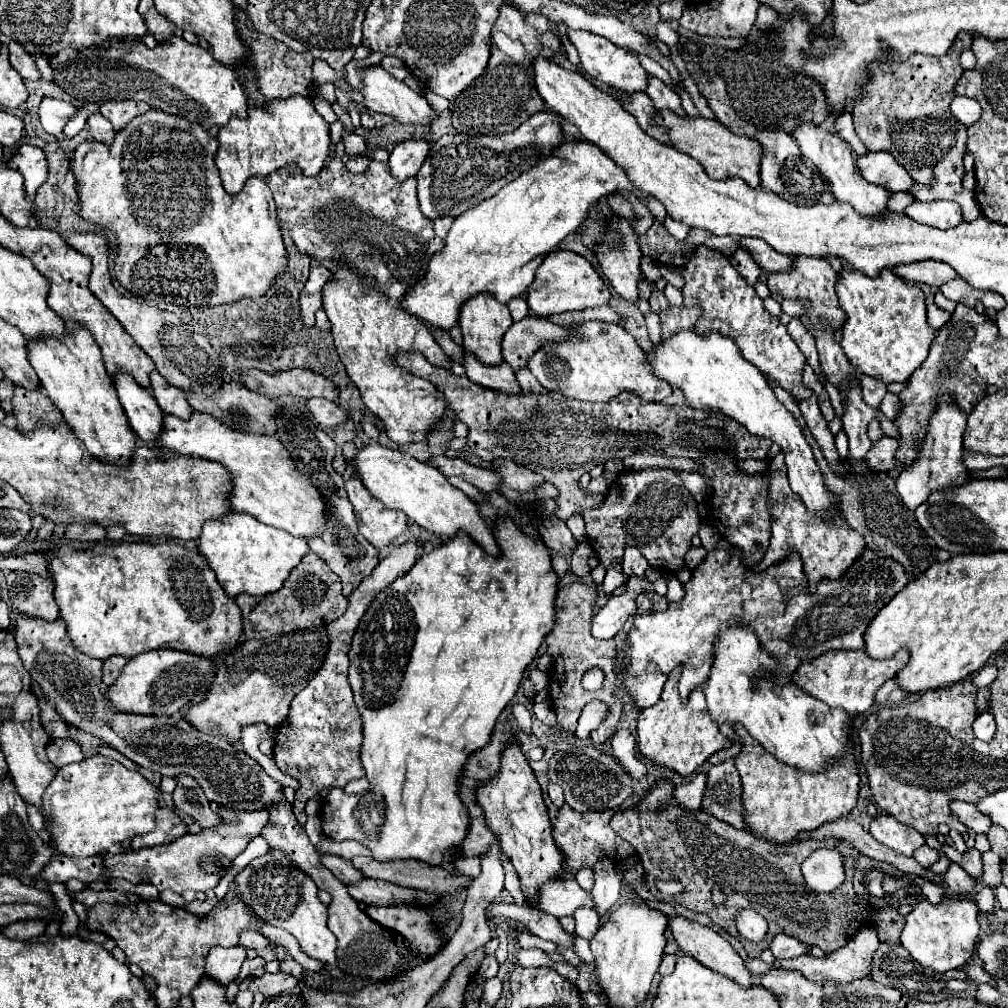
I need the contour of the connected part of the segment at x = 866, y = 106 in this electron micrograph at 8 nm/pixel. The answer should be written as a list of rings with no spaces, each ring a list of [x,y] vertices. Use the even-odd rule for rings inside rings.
[[[974,32],[959,33],[943,57],[913,53],[905,63],[873,61],[871,77],[861,87],[861,97],[853,105],[855,133],[869,151],[887,151],[917,177],[913,197],[919,201],[953,199],[963,209],[963,221],[981,215],[973,191],[963,189],[963,155],[967,147],[967,127],[951,113],[949,105],[955,97],[955,85],[963,75],[959,54],[970,49]]]

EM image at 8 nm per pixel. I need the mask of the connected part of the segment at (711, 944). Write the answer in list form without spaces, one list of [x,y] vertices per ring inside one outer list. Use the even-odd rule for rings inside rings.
[[[669,917],[669,927],[673,931],[673,937],[677,939],[679,943],[679,949],[685,953],[685,955],[691,955],[695,957],[701,965],[709,967],[711,971],[723,975],[723,977],[729,977],[733,979],[737,985],[741,985],[743,989],[749,989],[753,985],[753,977],[749,973],[749,969],[745,967],[745,961],[737,955],[737,951],[721,937],[717,935],[713,929],[709,927],[703,927],[699,923],[693,923],[693,921],[687,921],[683,917]]]

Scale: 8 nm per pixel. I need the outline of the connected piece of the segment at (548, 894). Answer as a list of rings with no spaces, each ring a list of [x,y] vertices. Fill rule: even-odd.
[[[547,881],[539,887],[539,895],[533,901],[533,907],[553,915],[573,915],[579,905],[593,907],[593,901],[587,891],[579,889],[577,881]]]

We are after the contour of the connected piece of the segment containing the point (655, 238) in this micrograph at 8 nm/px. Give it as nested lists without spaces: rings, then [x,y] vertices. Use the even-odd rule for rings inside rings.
[[[655,221],[653,227],[645,237],[639,237],[639,245],[645,257],[673,267],[673,269],[683,269],[693,253],[697,251],[699,245],[705,245],[709,249],[715,249],[719,253],[725,253],[727,257],[733,255],[739,247],[739,239],[735,237],[717,237],[709,233],[707,229],[691,229],[689,237],[685,241],[677,241],[665,227],[663,223]]]

